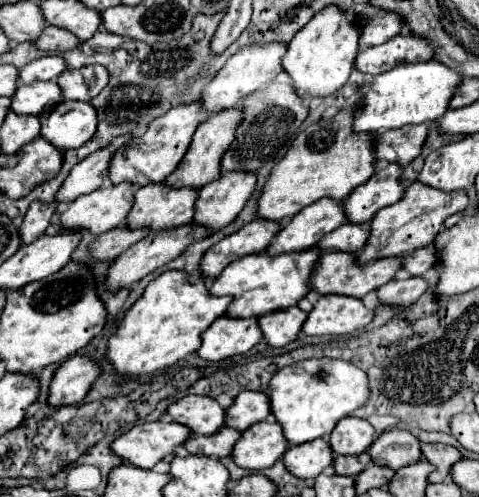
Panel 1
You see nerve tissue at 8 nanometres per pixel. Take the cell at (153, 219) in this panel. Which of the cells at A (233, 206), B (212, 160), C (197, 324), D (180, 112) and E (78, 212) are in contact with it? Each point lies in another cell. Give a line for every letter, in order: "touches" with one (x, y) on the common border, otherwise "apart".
A: touches (194, 205)
B: touches (181, 186)
C: apart
D: touches (151, 182)
E: touches (132, 205)

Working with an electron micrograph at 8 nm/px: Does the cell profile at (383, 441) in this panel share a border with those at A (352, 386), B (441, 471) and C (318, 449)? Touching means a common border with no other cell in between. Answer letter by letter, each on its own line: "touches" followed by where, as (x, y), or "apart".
A: apart
B: touches (420, 450)
C: apart

